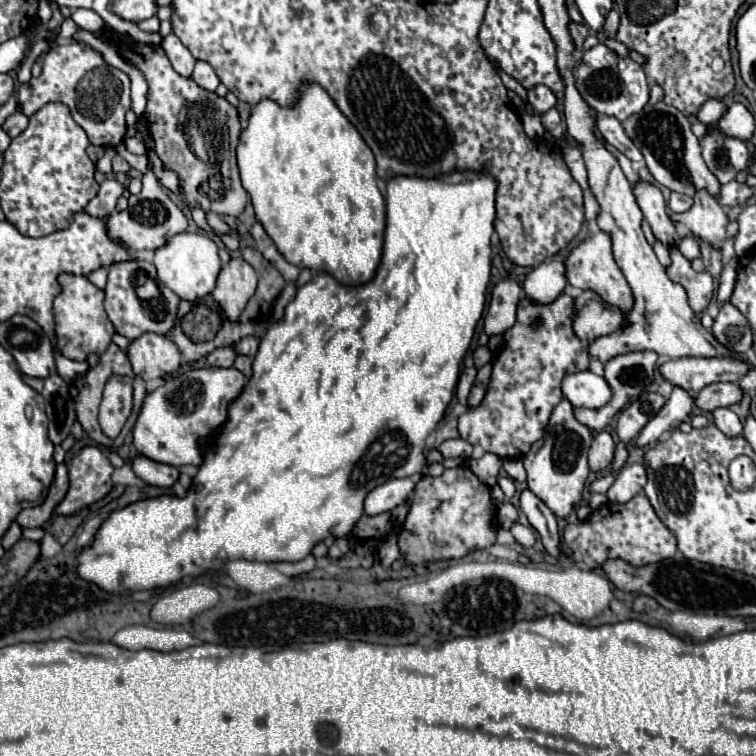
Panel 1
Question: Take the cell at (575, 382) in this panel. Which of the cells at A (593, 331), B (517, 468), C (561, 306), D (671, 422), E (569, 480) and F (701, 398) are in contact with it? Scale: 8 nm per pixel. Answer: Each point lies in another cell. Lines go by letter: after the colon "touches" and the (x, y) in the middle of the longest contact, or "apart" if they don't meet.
A: apart
B: apart
C: touches (566, 376)
D: apart
E: touches (569, 401)
F: apart

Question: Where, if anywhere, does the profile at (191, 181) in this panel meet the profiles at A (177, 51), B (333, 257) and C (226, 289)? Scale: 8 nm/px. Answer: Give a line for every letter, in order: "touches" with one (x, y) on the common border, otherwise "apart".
A: touches (171, 63)
B: touches (238, 168)
C: apart

